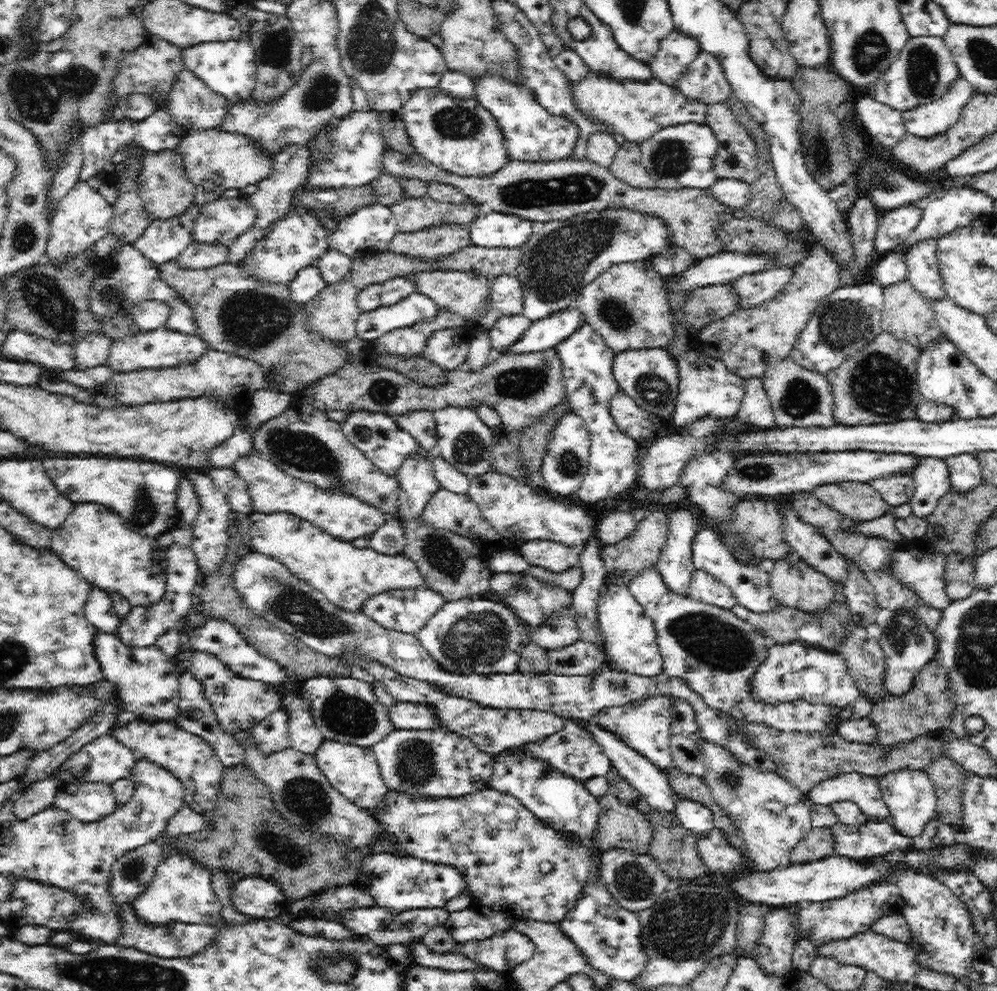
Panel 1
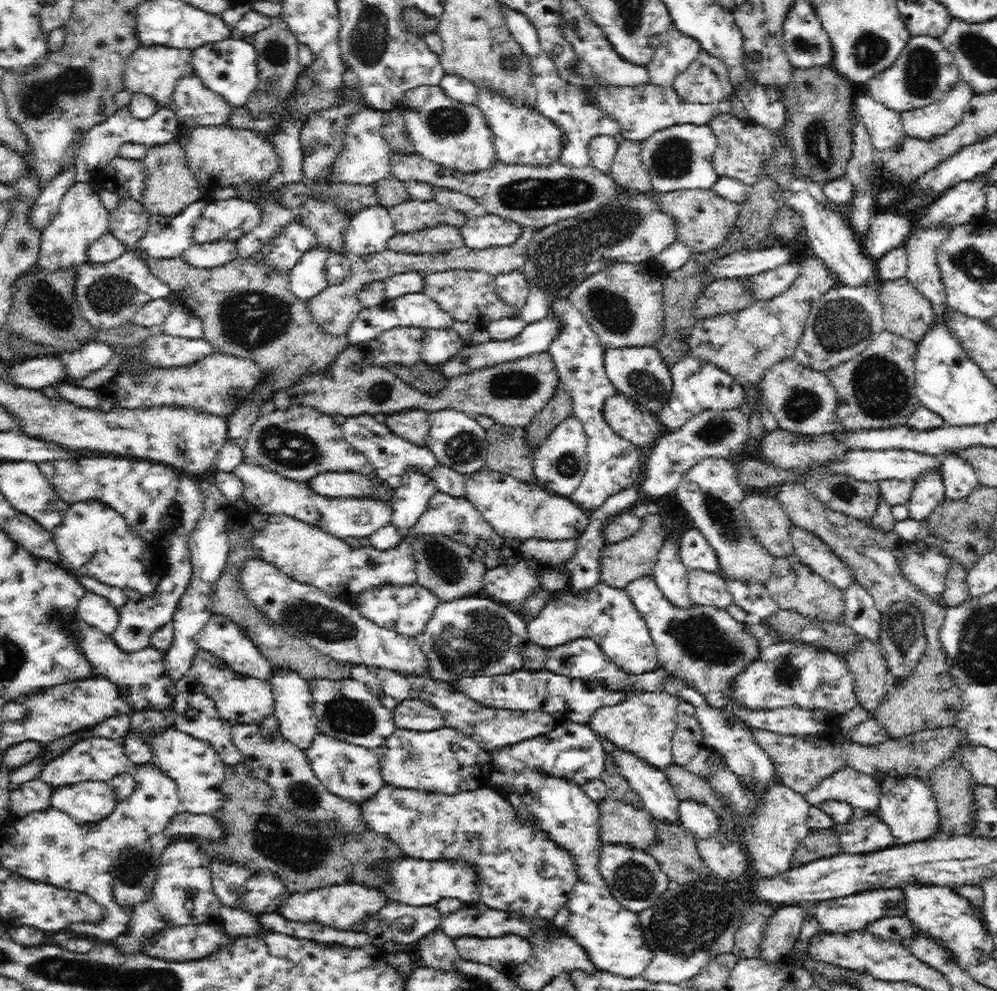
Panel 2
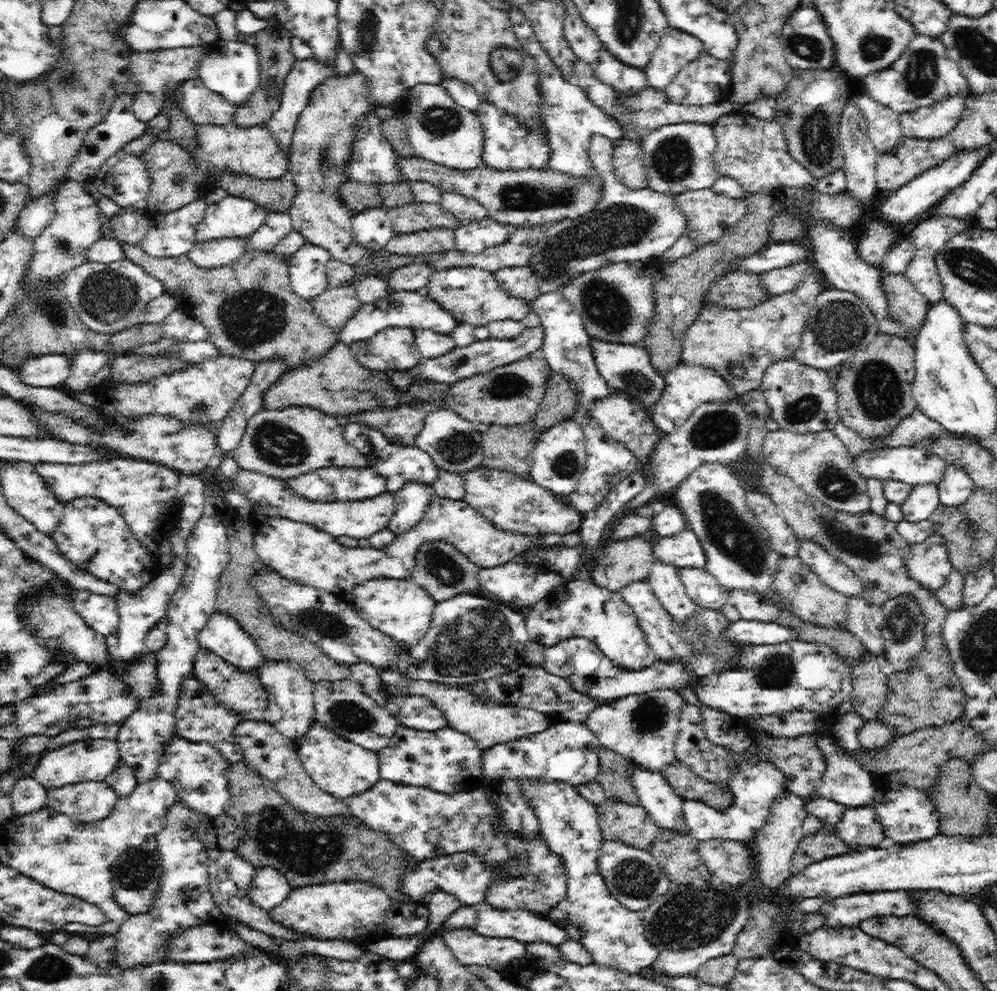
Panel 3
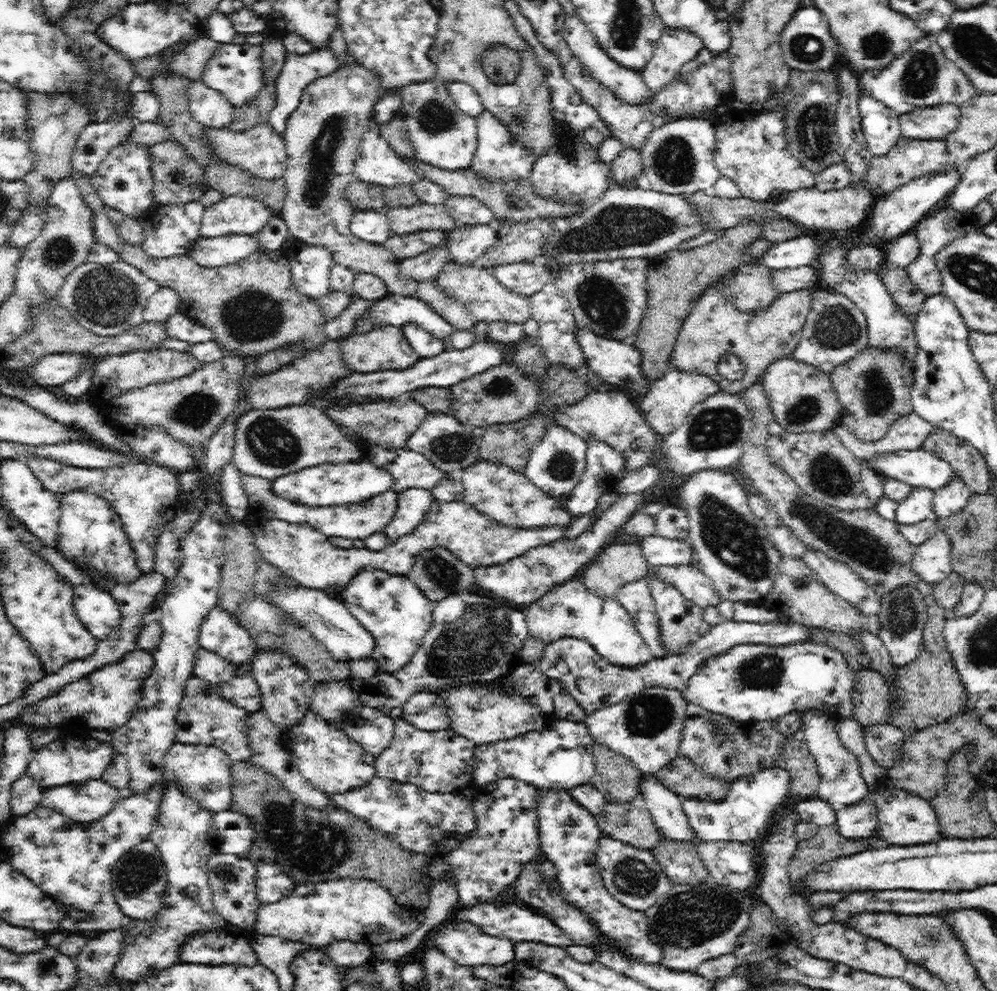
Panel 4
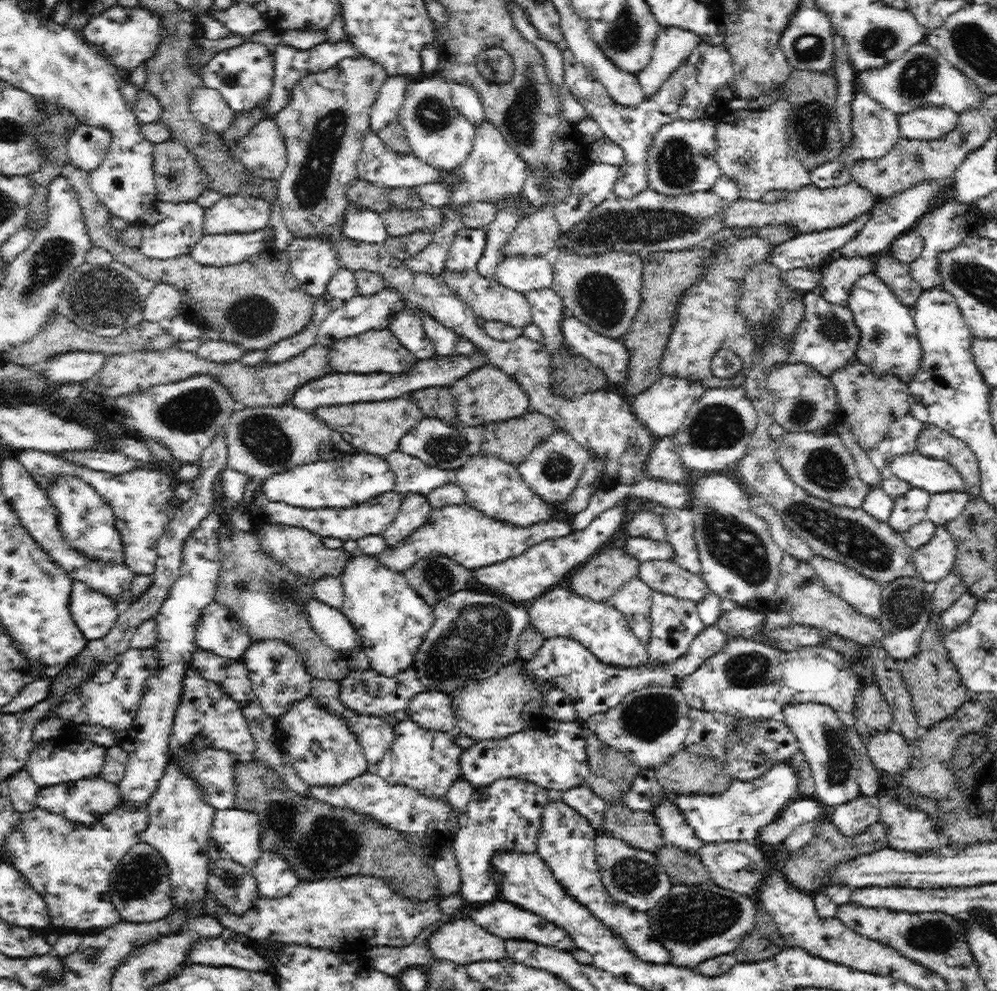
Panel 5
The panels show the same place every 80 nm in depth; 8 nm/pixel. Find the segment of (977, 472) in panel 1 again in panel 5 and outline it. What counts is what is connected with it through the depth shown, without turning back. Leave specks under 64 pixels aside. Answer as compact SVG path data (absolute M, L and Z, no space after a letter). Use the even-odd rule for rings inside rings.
M966 490L962 492L944 492L931 495L926 510L928 521L936 525L945 525L955 520L972 498Z

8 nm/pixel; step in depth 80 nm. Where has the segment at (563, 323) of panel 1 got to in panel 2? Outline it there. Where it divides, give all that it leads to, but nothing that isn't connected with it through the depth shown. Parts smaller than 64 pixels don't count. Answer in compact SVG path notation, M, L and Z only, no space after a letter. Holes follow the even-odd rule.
M548 316L538 322L527 324L524 330L512 340L496 341L490 339L487 344L476 346L476 348L468 344L466 348L460 352L459 356L450 360L450 363L446 365L436 365L435 368L436 371L442 373L442 376L446 377L446 379L452 379L454 376L464 375L470 371L479 370L480 368L484 369L498 363L509 362L509 360L524 358L528 355L540 352L547 352L547 348L550 346L552 339L555 339L558 331L559 320L555 317Z

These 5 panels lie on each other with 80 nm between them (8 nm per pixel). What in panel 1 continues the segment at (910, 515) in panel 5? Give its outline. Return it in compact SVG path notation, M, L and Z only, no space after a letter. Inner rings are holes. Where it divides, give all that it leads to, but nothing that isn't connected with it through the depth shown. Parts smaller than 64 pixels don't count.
M918 457L912 468L915 491L910 499L912 515L926 518L934 513L940 499L951 490L947 463L942 458Z

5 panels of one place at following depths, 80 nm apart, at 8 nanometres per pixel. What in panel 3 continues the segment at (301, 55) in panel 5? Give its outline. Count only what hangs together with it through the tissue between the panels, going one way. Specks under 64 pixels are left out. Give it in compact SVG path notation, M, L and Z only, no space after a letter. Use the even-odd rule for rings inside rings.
M312 57L306 60L296 59L286 76L279 109L264 124L278 145L286 151L288 160L299 114L305 109L312 89L331 76L332 72L334 68L320 64L320 61Z

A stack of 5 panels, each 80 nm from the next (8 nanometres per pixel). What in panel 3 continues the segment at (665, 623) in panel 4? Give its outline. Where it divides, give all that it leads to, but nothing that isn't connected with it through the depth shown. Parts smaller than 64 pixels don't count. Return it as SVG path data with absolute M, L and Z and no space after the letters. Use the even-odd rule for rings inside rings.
M655 562L650 569L646 580L659 598L660 604L676 619L688 619L696 614L699 607L691 598L682 584L677 566Z

